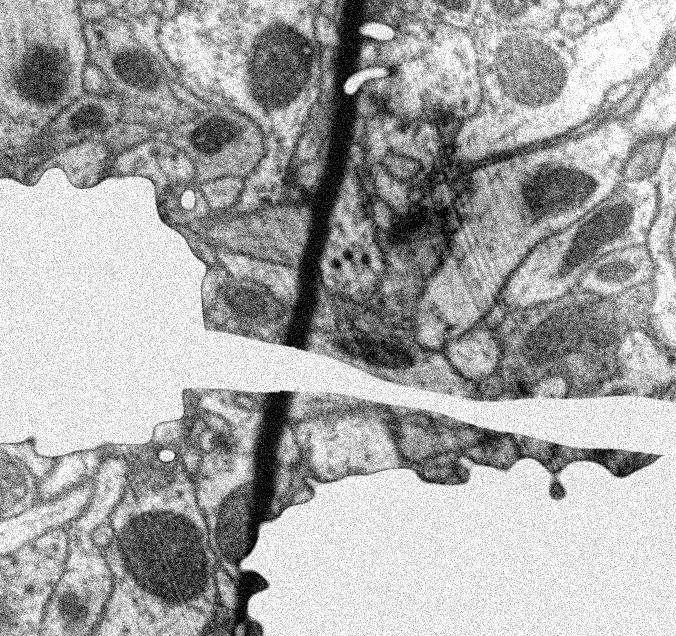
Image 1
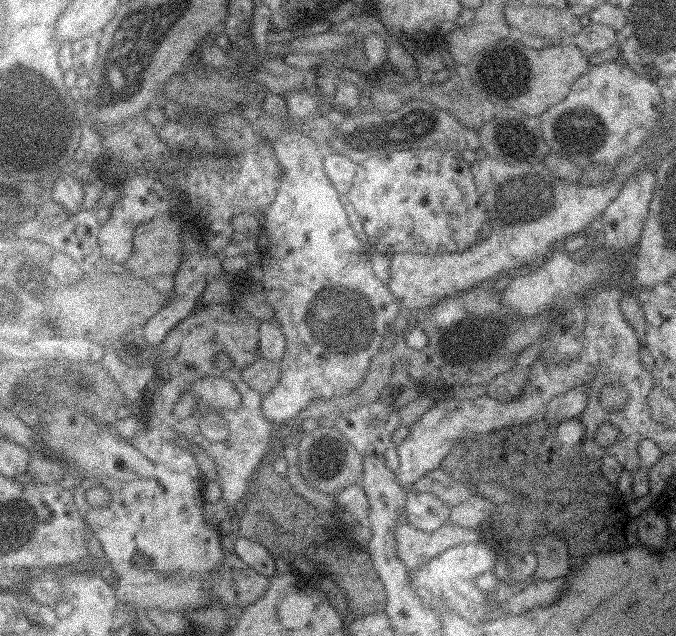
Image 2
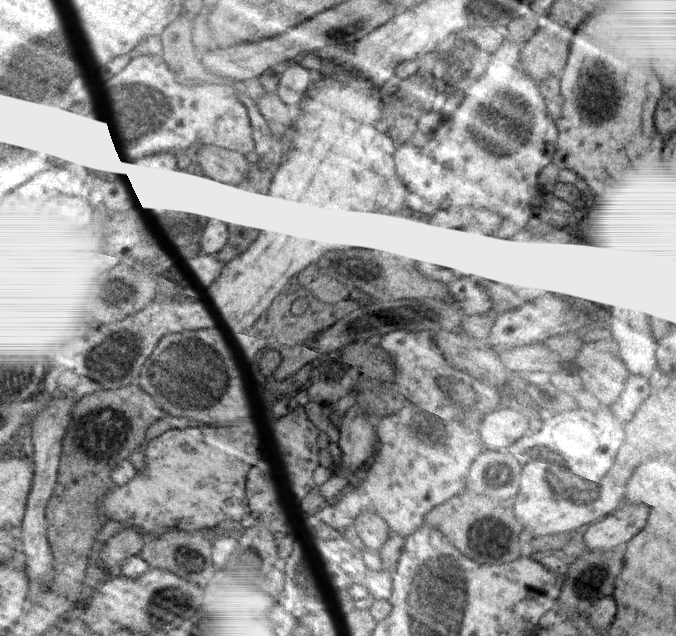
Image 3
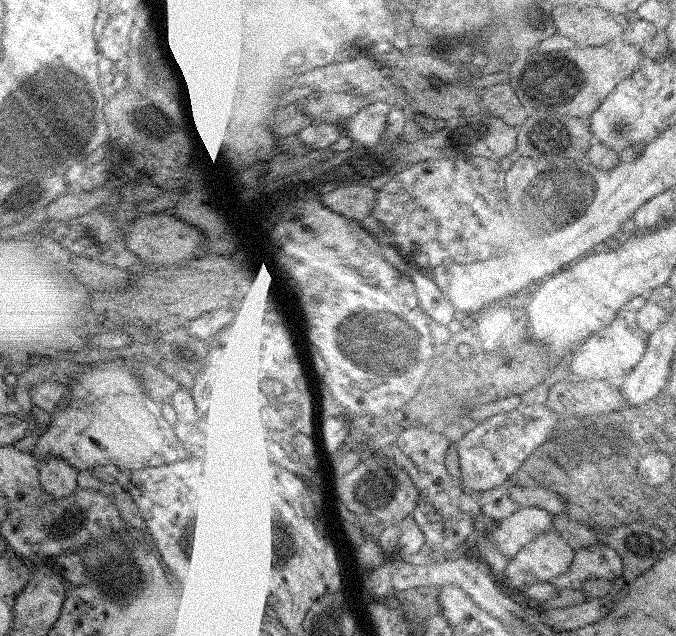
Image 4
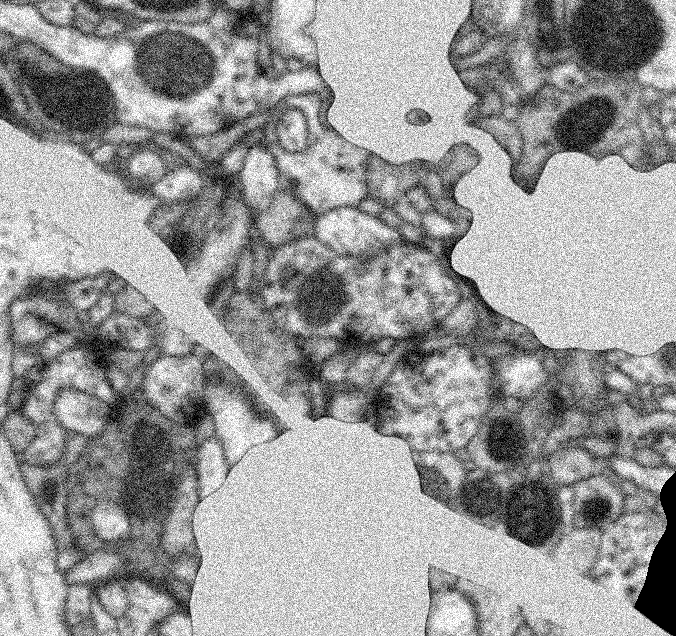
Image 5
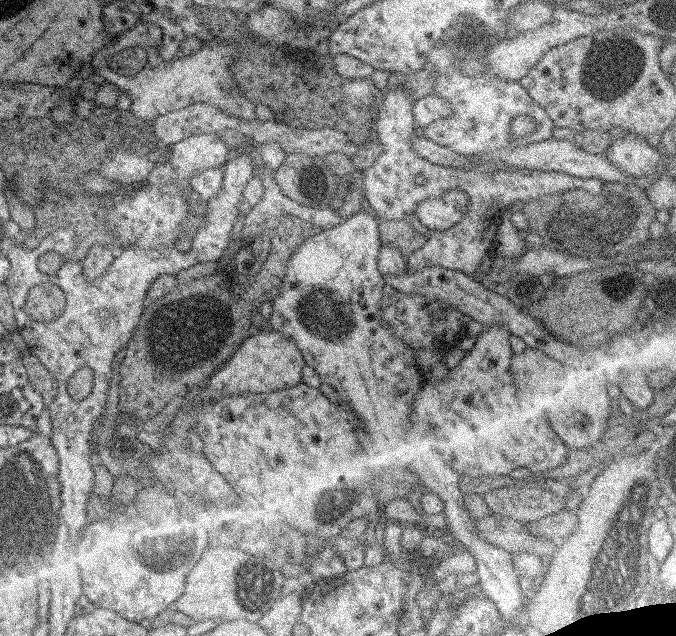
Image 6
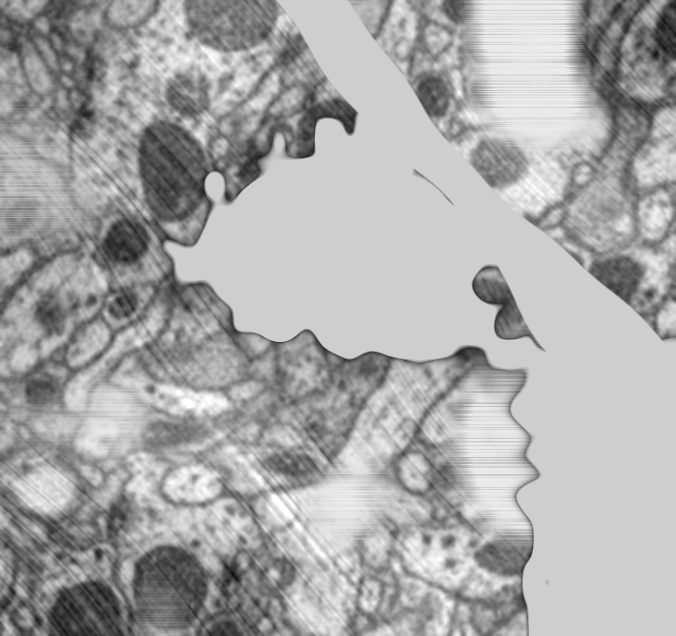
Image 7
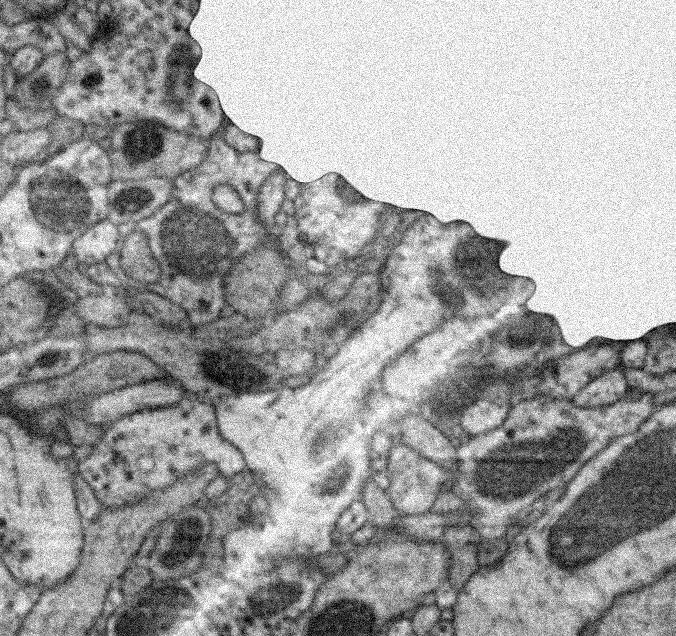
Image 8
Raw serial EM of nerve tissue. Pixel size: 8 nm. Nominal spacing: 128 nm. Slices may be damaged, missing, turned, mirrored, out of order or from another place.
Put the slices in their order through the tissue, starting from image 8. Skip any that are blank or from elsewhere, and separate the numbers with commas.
8, 3, 7, 1, 5, 4, 2, 6

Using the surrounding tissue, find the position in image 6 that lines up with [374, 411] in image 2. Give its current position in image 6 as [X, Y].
[276, 232]

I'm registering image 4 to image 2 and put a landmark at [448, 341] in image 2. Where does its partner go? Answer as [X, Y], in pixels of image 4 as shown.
[500, 353]

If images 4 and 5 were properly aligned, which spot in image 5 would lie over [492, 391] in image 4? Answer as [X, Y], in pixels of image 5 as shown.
[231, 396]

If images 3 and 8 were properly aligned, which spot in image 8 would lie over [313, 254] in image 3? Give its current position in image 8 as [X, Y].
[304, 390]

